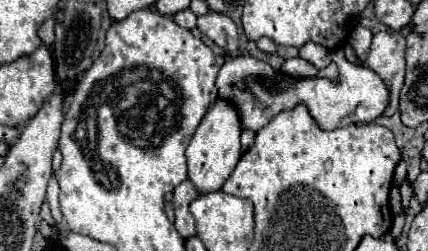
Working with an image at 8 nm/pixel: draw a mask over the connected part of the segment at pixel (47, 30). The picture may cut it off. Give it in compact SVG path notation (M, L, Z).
M54 19L44 21L44 25L38 29L38 37L42 43L54 43Z

